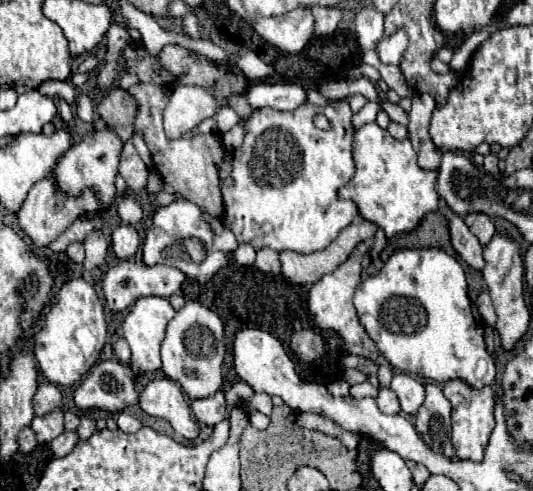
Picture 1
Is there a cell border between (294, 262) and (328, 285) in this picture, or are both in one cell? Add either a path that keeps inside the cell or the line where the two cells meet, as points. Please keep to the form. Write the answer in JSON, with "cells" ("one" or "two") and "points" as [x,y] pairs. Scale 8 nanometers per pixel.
{"cells":"two","points":[[308,287],[317,283],[324,275],[332,273],[336,267],[342,265],[360,243],[369,243]]}

